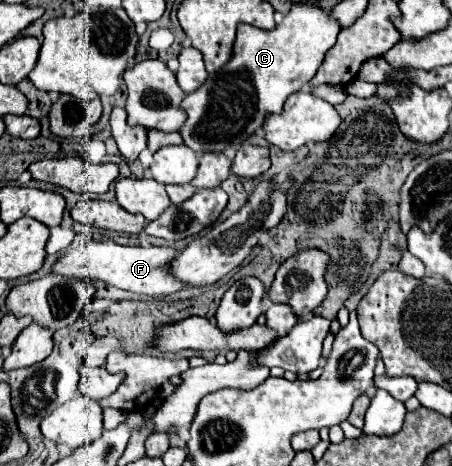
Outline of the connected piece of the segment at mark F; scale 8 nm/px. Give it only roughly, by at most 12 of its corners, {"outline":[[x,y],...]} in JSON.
{"outline":[[90,240],[50,274],[160,298],[184,288],[166,246]]}

